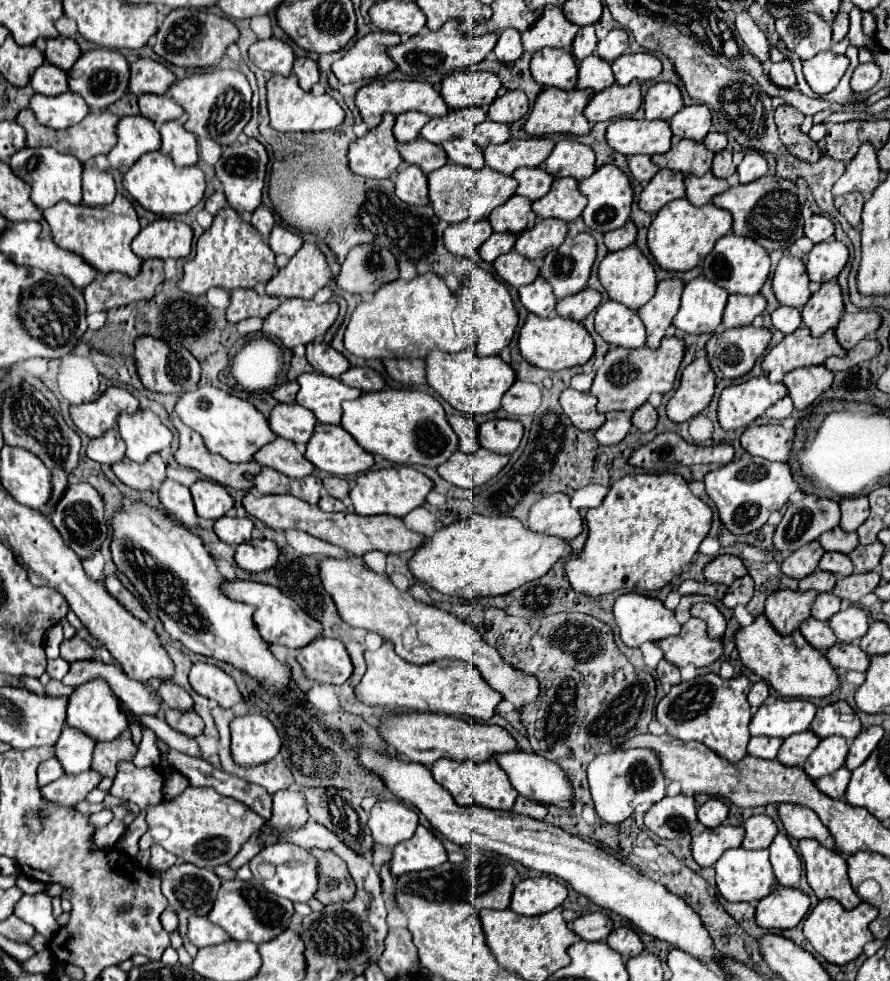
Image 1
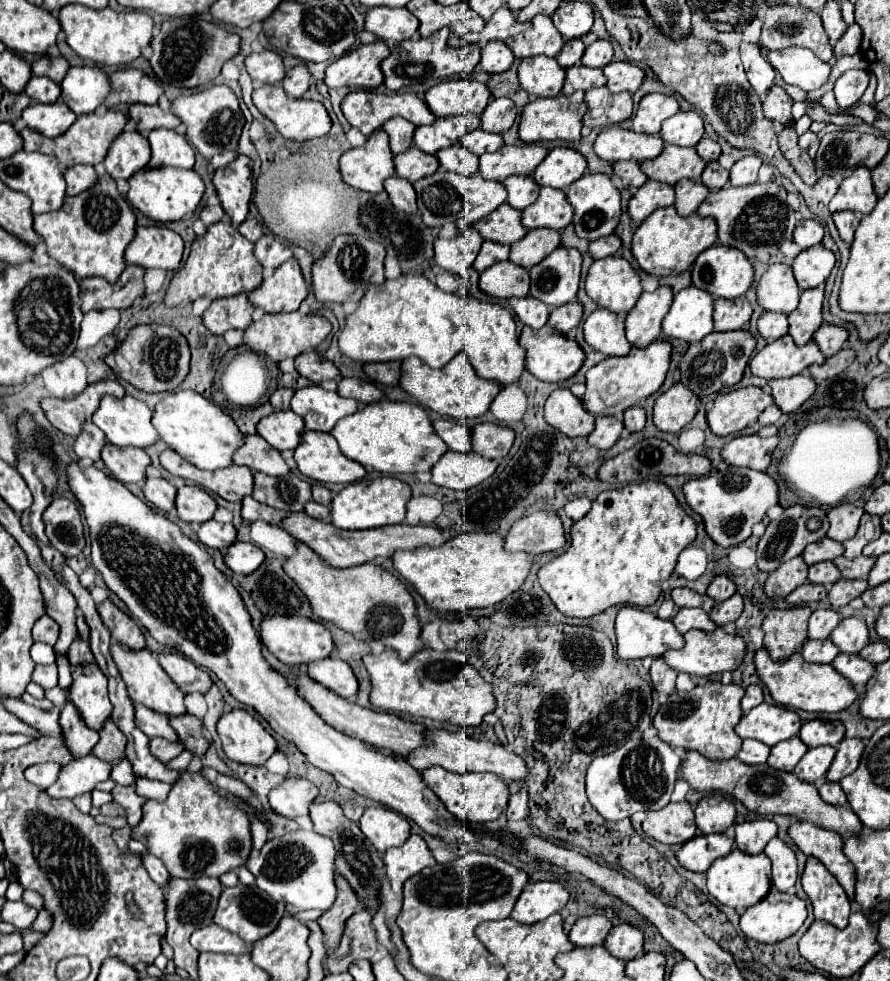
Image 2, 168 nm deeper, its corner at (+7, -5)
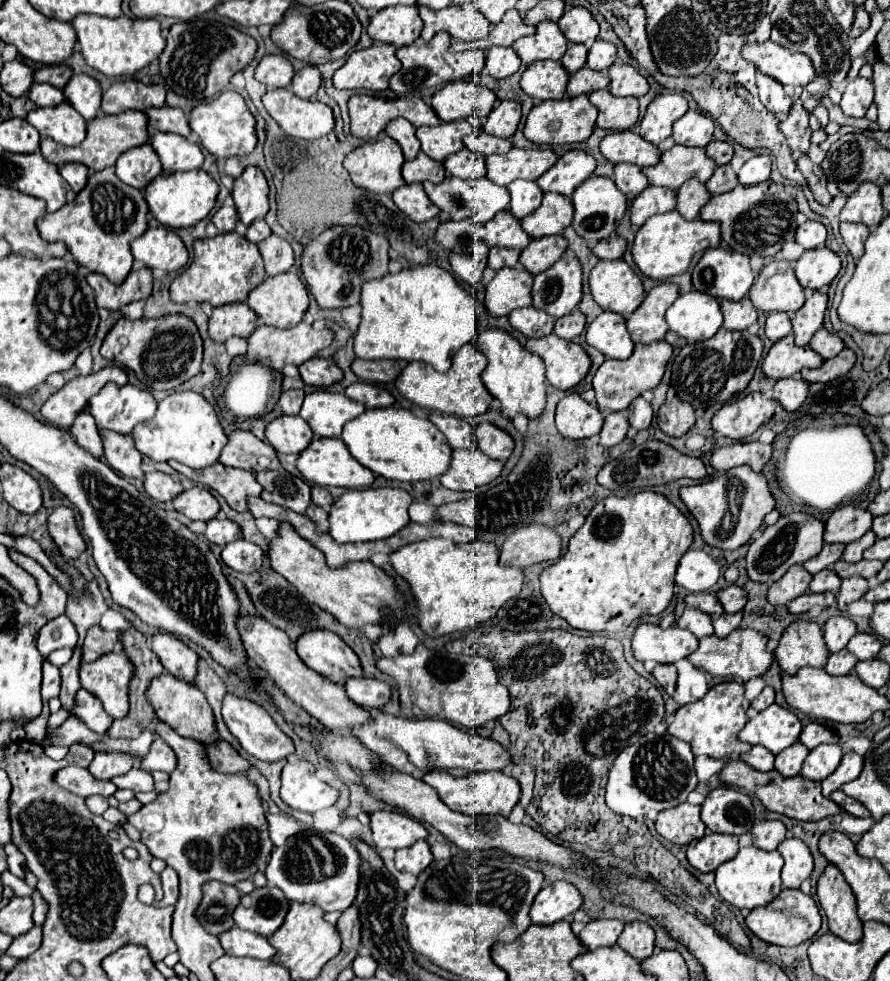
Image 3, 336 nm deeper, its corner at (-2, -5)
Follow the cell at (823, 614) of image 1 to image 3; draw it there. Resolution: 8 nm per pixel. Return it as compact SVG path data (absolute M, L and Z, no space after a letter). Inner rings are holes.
M830 617L822 629L830 653L842 651L848 645L848 639L852 639L852 635L858 633L854 621L848 617Z

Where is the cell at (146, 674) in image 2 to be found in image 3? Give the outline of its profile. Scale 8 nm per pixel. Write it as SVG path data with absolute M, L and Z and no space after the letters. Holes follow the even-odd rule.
M160 675L152 681L146 695L148 695L148 701L152 703L152 707L156 711L156 717L160 721L168 723L182 737L196 739L202 745L210 745L210 743L218 741L214 713L212 713L206 697L204 697L204 693L198 687L194 687L192 683L186 683L182 679L172 677L172 675Z

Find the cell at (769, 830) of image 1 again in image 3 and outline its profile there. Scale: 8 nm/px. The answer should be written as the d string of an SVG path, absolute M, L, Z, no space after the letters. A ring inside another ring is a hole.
M760 821L750 833L754 845L764 851L774 851L786 839L786 827L782 821Z

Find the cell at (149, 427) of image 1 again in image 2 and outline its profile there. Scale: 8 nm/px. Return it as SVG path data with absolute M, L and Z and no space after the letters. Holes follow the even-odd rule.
M131 395L123 399L103 397L99 411L93 415L93 423L107 435L107 441L117 447L145 449L159 441L159 433L151 423L151 411L147 405Z

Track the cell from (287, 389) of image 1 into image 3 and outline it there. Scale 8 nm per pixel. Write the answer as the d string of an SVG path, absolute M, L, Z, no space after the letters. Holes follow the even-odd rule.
M290 389L290 391L284 391L280 395L278 405L282 407L282 411L286 415L298 415L302 401L304 401L304 391L302 389Z

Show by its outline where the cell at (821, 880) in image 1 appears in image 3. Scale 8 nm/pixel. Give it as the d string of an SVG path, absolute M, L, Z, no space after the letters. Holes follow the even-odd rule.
M828 865L818 881L818 899L826 911L830 933L848 943L858 943L862 939L862 921L856 915L856 897L834 865Z

